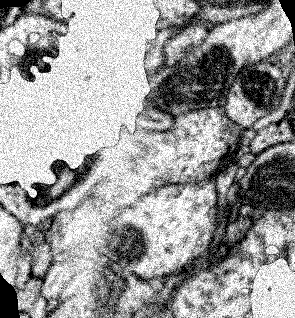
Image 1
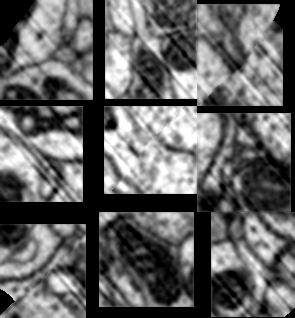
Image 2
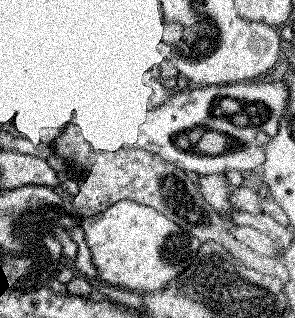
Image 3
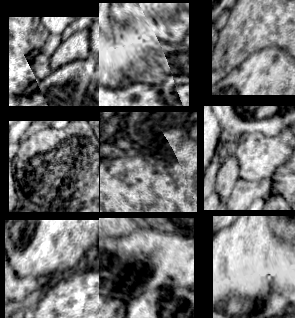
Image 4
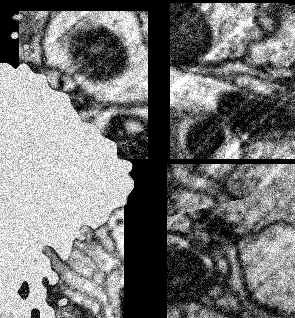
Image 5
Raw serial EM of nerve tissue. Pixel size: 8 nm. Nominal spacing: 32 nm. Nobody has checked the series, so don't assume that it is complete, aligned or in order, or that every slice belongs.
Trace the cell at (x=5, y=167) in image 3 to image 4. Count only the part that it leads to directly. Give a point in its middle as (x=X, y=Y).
(x=77, y=45)

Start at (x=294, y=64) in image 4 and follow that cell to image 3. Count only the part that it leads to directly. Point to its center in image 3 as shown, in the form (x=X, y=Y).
(x=134, y=248)

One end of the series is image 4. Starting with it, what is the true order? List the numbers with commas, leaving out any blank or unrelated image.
4, 1, 2, 5, 3

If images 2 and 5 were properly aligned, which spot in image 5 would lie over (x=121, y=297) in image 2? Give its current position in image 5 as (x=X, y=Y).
(x=259, y=76)

